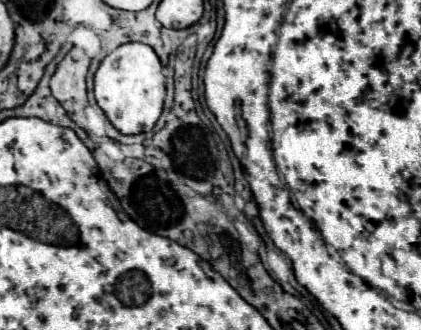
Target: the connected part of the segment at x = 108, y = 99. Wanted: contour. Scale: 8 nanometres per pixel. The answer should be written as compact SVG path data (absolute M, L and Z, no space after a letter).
M142 42L122 44L102 60L94 76L94 94L98 106L104 110L104 114L118 132L150 132L162 114L162 104L166 96L166 78L162 72L160 58L150 46Z

